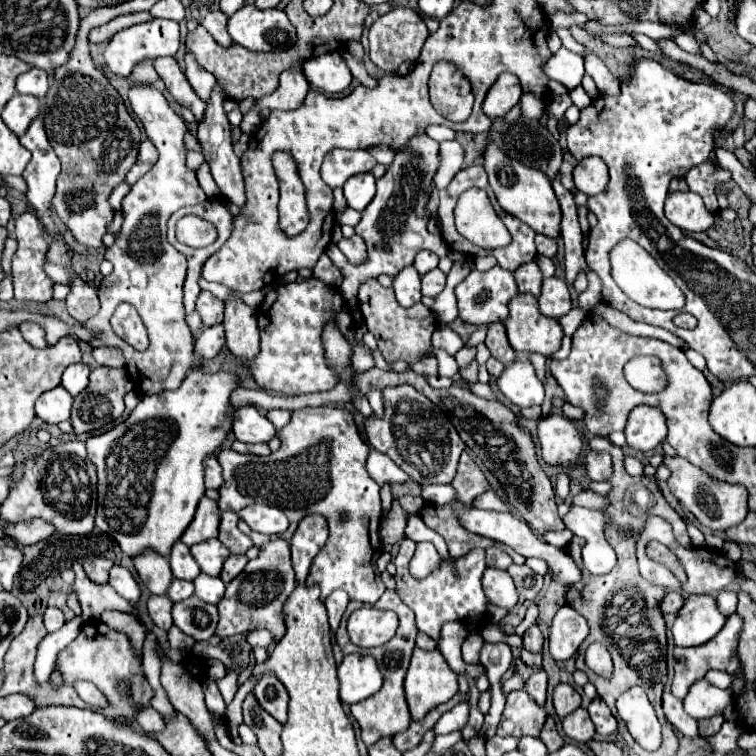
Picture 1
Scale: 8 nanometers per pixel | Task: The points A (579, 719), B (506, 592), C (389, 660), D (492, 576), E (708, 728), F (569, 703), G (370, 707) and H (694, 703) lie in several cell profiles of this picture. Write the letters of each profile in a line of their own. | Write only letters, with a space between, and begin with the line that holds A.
A
B D
C G
E
F
H

